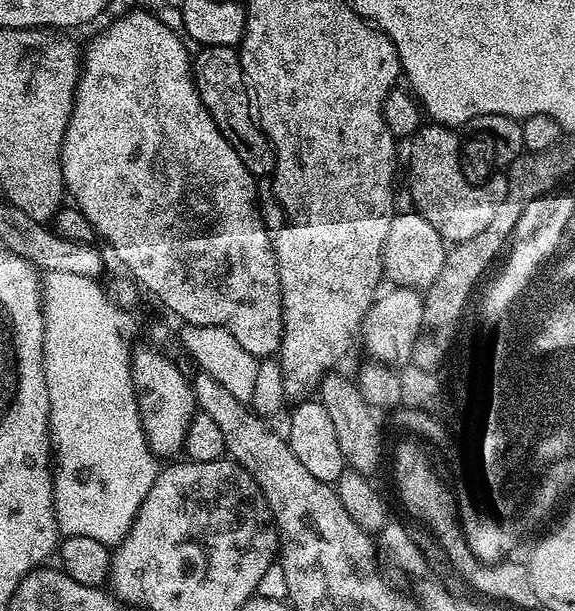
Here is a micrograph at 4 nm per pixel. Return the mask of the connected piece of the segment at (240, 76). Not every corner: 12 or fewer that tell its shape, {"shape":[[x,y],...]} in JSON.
{"shape":[[205,46],[193,81],[254,178],[277,157],[261,131],[236,47]]}

